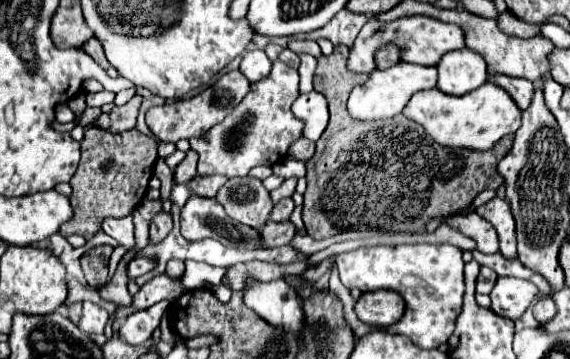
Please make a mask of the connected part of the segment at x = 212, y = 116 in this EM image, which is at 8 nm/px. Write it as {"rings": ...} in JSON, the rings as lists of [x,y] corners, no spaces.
{"rings":[[[228,71],[224,73],[212,87],[202,91],[200,95],[194,95],[192,99],[180,99],[164,103],[162,107],[152,107],[146,113],[146,125],[160,141],[176,143],[180,139],[192,139],[202,133],[206,133],[214,123],[220,123],[240,101],[242,95],[246,95],[250,89],[250,81],[240,71]]]}

